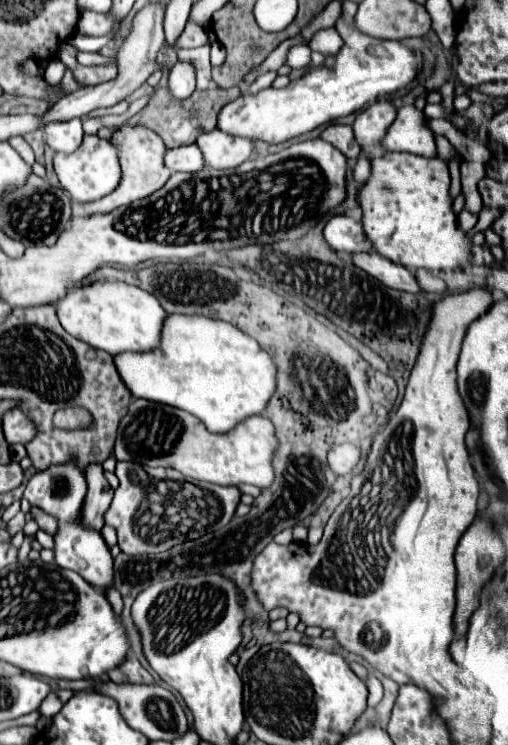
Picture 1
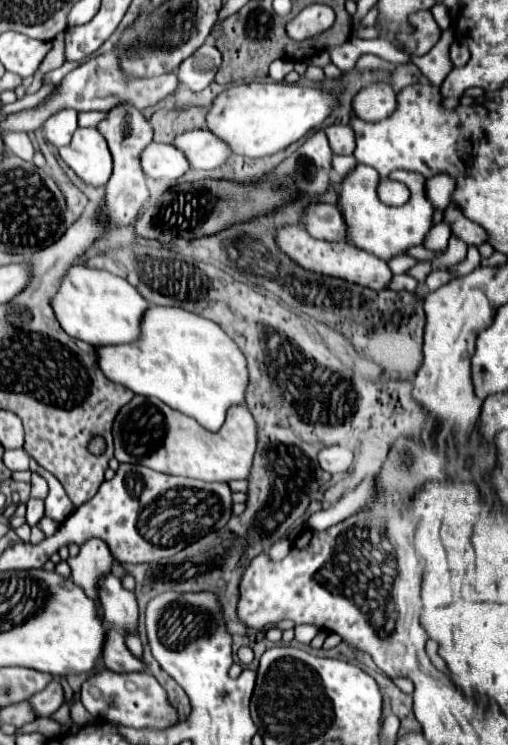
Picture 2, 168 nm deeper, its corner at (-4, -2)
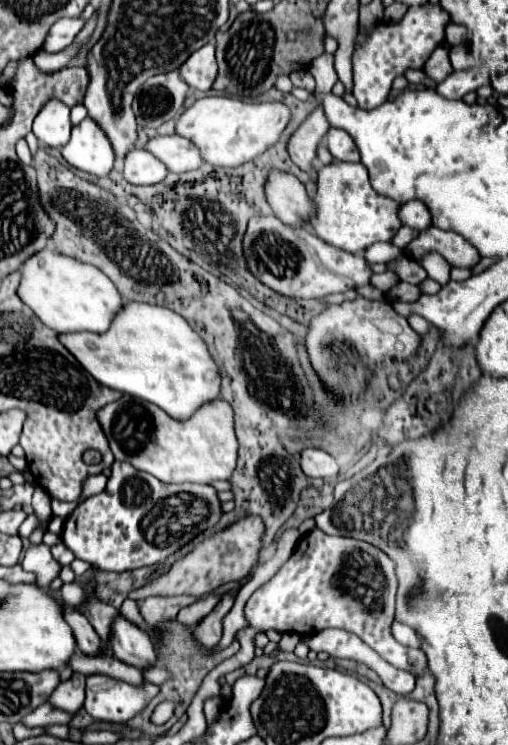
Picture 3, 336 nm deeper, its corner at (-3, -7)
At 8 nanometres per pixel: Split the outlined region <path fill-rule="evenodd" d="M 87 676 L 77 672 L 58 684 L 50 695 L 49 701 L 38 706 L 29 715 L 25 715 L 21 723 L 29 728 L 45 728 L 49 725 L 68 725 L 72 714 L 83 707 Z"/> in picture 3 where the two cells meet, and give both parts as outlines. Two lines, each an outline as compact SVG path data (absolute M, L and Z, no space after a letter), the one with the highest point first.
M75 672L68 681L58 684L53 694L50 695L49 703L70 714L79 711L85 700L86 678L87 676L81 676Z
M49 701L38 706L29 715L25 715L21 723L29 728L45 728L49 725L68 725L72 719L72 714L63 709L59 709Z

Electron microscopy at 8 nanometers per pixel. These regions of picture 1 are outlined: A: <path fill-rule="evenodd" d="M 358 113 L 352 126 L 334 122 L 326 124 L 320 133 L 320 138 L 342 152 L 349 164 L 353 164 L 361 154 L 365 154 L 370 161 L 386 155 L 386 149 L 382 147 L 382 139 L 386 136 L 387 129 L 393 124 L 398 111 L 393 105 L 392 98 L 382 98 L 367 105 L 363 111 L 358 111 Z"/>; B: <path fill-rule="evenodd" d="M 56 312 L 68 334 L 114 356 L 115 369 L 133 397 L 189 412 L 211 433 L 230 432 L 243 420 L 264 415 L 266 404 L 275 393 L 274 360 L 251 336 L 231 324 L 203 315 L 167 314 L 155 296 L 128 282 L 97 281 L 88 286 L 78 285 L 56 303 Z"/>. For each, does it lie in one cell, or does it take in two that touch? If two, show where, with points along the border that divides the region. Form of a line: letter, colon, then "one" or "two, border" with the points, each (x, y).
A: two, border (352, 126), (354, 139), (363, 153)
B: two, border (167, 314), (162, 322), (161, 336), (156, 347), (144, 352), (121, 351), (114, 357)

